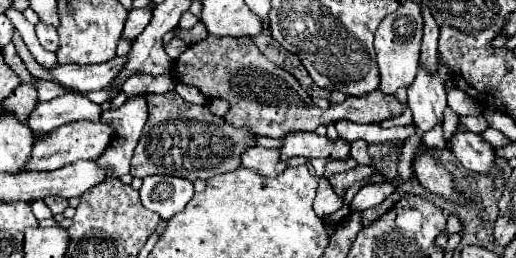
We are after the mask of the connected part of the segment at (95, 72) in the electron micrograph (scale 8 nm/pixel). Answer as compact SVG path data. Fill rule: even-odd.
M125 56L123 58L113 58L105 64L93 64L93 66L73 66L73 64L55 64L53 68L47 68L47 72L51 72L51 76L73 90L103 90L105 86L111 84L111 80L115 78L115 74L121 72L123 64L125 64Z

